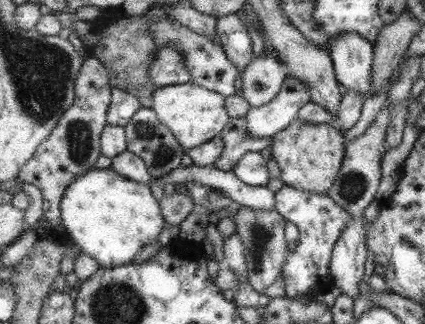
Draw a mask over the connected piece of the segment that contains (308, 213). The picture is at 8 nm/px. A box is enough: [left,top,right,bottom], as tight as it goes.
[276,185,351,299]

